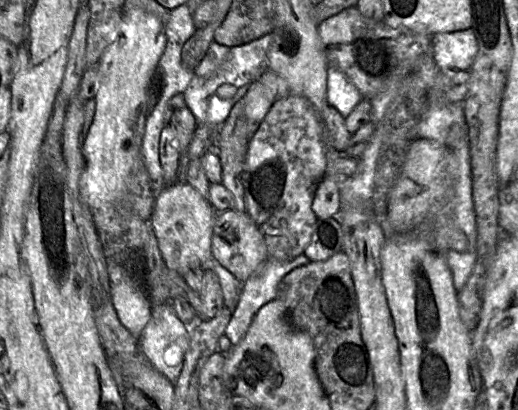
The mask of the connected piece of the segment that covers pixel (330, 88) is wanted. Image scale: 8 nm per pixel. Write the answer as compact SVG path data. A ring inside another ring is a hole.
M334 65L327 69L327 102L346 118L362 100L362 95L353 83Z

